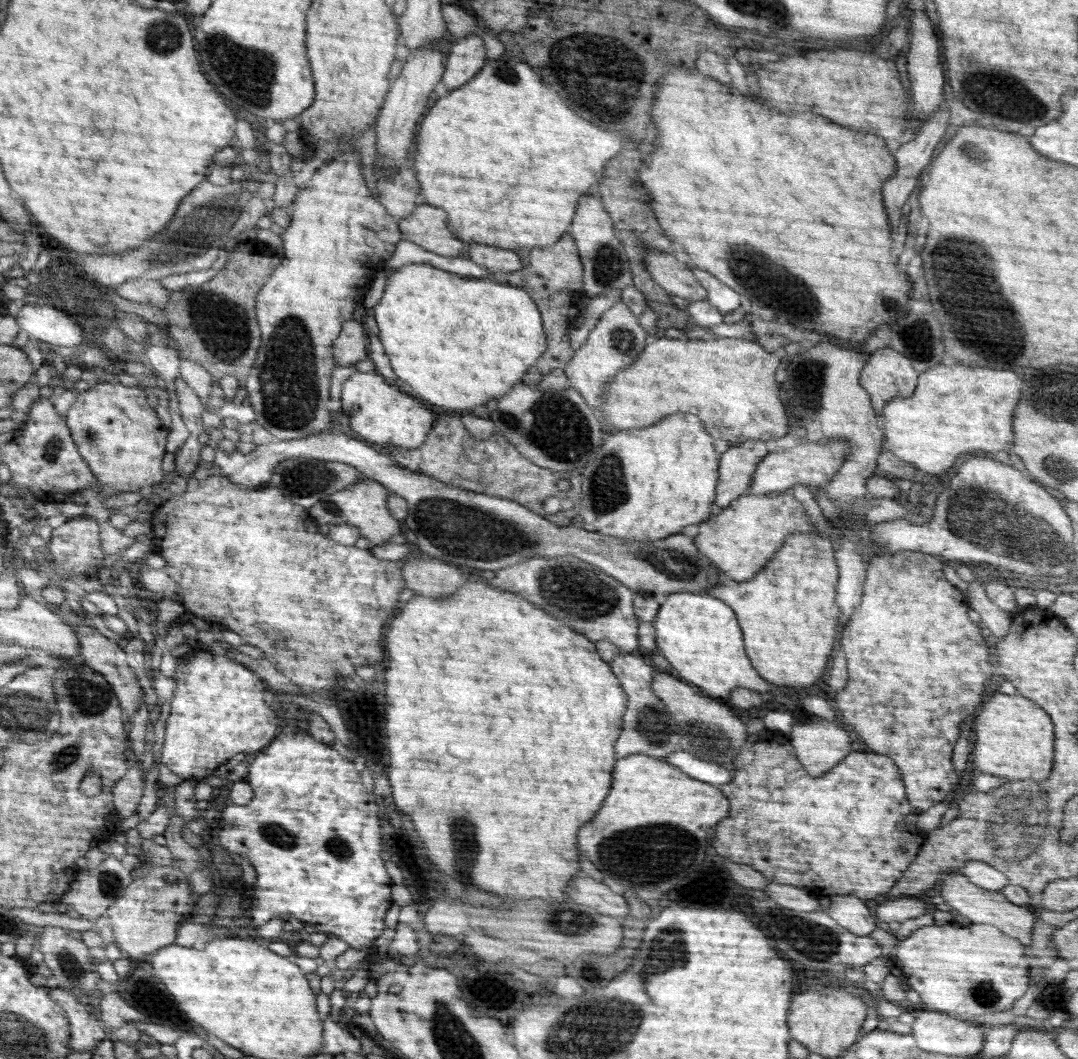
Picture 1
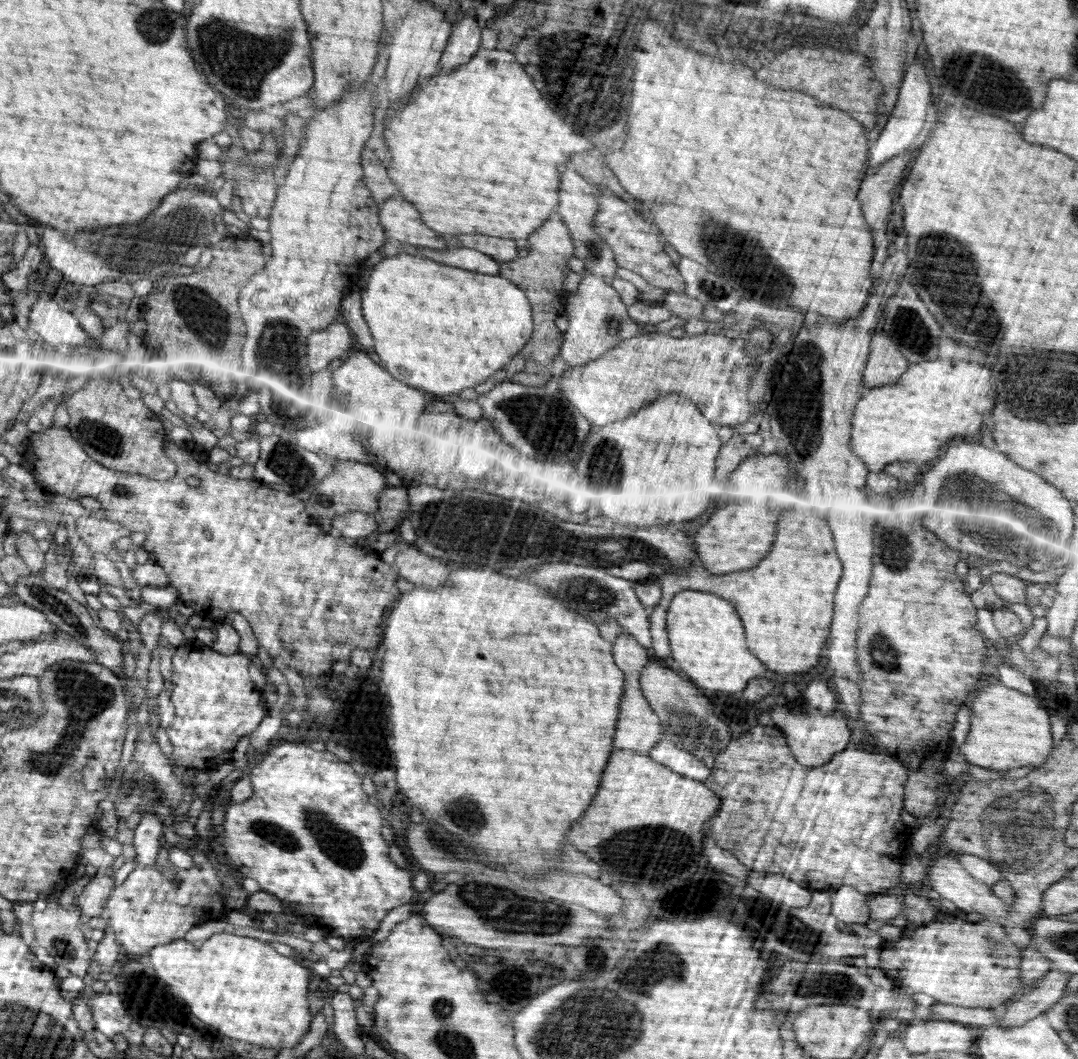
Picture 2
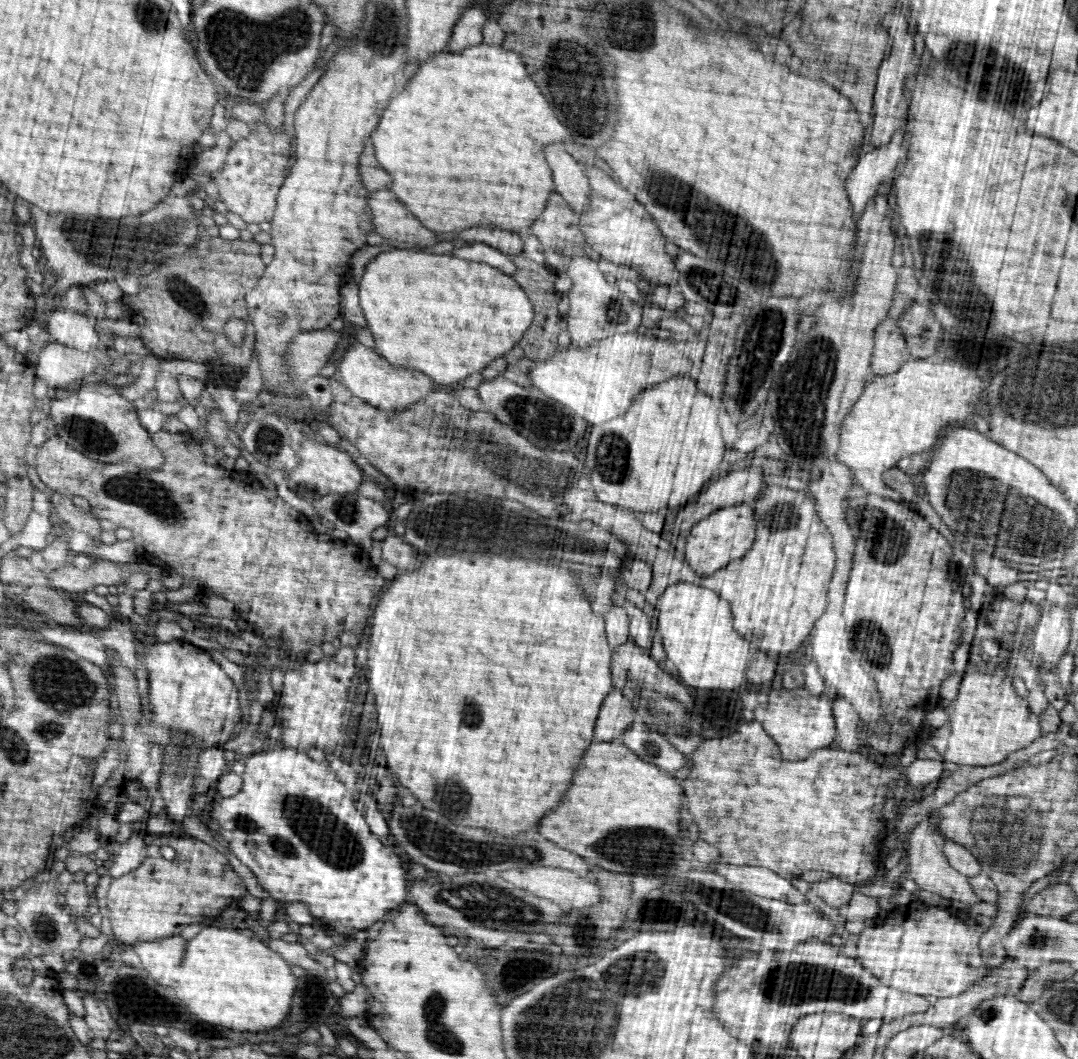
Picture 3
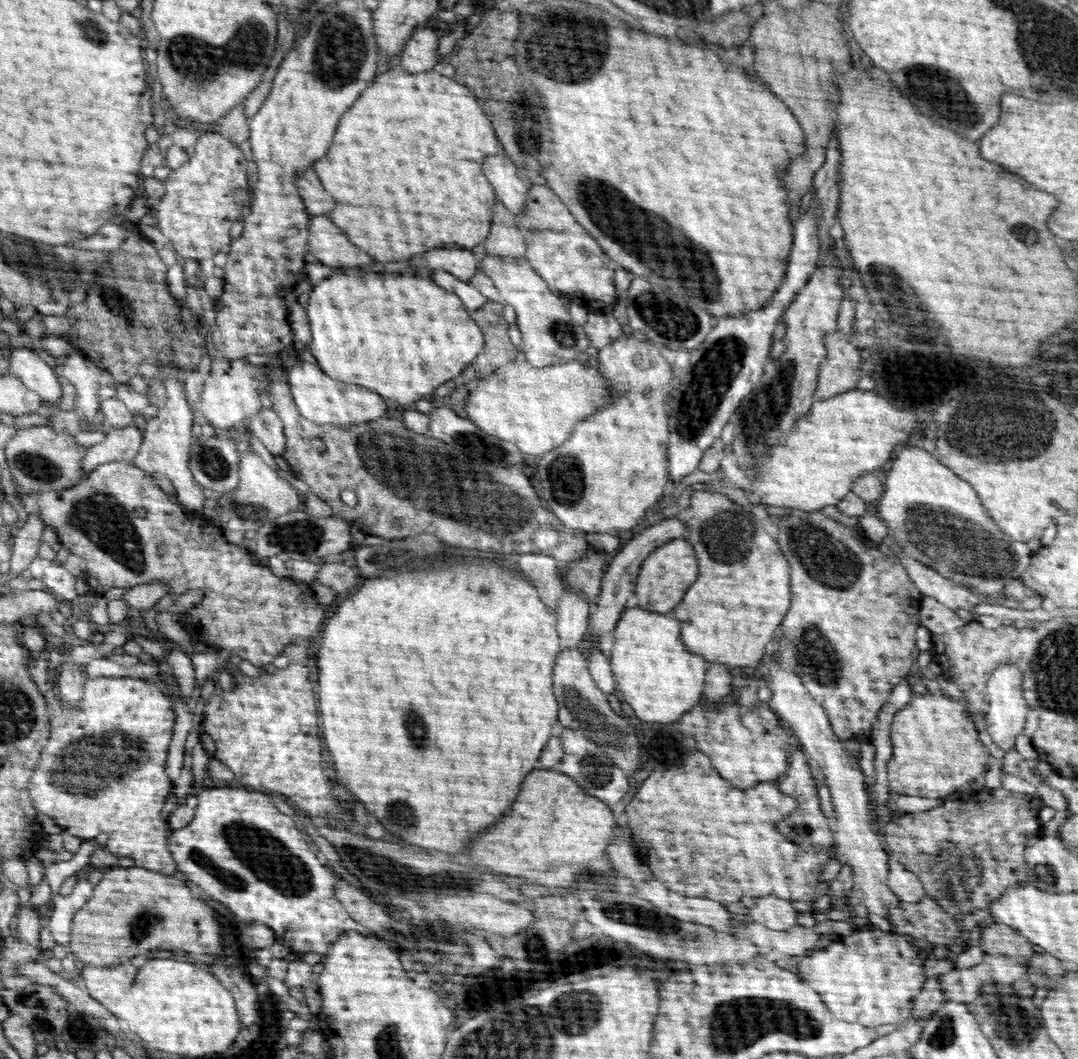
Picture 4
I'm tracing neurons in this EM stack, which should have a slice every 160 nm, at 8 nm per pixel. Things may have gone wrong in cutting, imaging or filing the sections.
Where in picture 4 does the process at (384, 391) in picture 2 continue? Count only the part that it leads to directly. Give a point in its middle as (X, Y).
(320, 399)

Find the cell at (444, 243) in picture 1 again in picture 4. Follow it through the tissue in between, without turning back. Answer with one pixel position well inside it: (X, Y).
(329, 243)

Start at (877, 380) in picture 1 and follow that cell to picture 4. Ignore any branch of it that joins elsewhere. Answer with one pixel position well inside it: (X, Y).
(840, 372)

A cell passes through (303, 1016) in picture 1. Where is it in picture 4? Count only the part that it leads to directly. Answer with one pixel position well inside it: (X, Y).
(171, 1004)

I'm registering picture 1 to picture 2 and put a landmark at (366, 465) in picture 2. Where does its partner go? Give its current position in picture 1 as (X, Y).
(360, 464)

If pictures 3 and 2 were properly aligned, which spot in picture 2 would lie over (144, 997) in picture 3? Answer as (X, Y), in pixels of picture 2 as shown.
(150, 998)

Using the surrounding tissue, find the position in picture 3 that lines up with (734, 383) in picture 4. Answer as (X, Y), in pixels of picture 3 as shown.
(779, 350)

